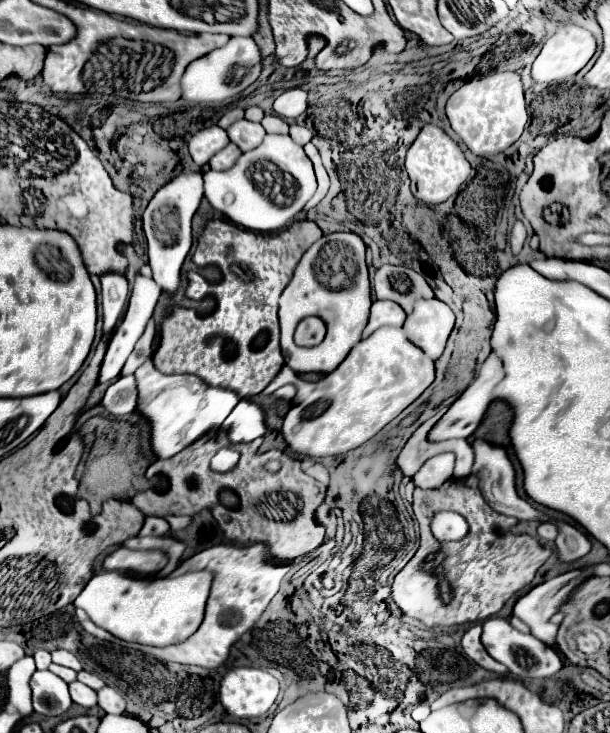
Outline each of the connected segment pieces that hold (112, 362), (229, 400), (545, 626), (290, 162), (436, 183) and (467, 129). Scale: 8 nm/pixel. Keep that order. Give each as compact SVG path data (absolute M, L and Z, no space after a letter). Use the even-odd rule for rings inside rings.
M136 275L128 311L110 339L108 351L106 351L102 367L100 367L98 383L110 383L120 373L124 361L128 359L136 341L144 333L144 327L146 327L148 319L152 317L154 307L158 303L158 297L160 297L160 287L156 285L156 281Z
M147 360L134 373L138 390L138 411L152 423L152 449L160 459L180 453L210 429L218 429L240 397L234 391L200 383L194 375L165 375Z
M566 573L566 575L558 575L558 577L554 577L554 579L548 579L546 583L534 587L532 591L528 591L524 597L518 599L518 603L514 605L514 615L516 615L518 619L522 619L522 621L530 627L530 633L532 633L536 639L540 639L542 643L546 643L546 645L552 647L552 645L554 645L556 631L558 631L558 623L554 623L552 617L556 615L558 607L560 607L562 603L566 603L570 591L572 591L584 577L586 577L586 573Z
M266 135L260 147L242 153L228 171L204 171L204 195L210 205L236 225L260 233L286 229L316 193L316 185L312 161L290 135Z
M424 125L412 147L406 155L406 171L412 181L412 193L426 205L436 205L454 195L460 185L470 175L470 163L466 161L462 149L440 129L434 125Z
M504 71L468 79L458 91L450 95L446 103L446 115L454 133L474 155L488 157L502 153L522 135L528 121L520 75Z

